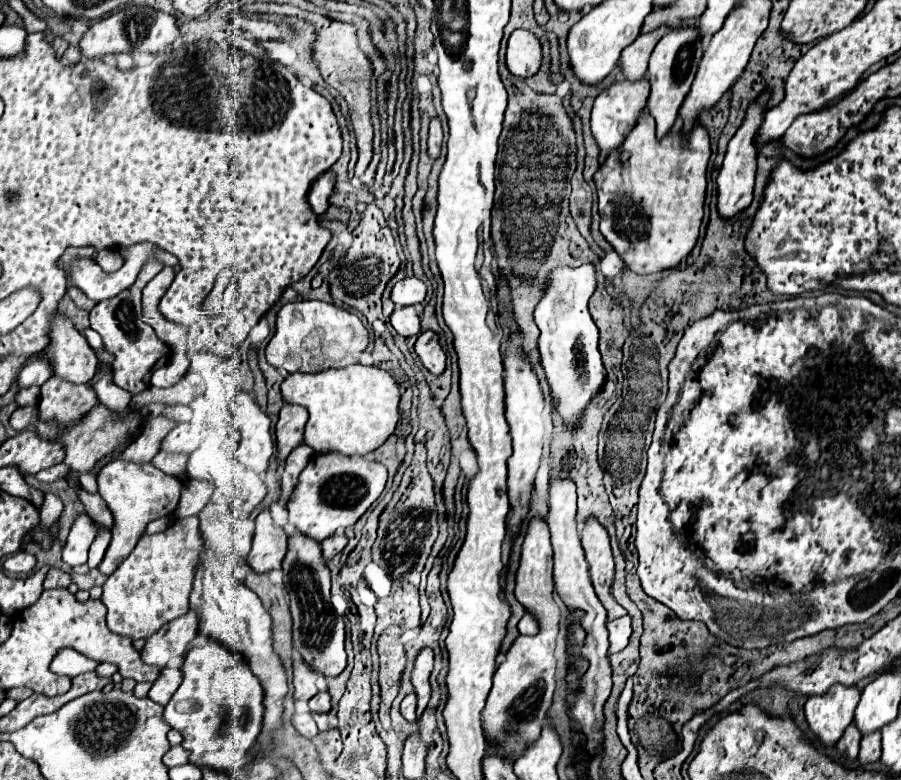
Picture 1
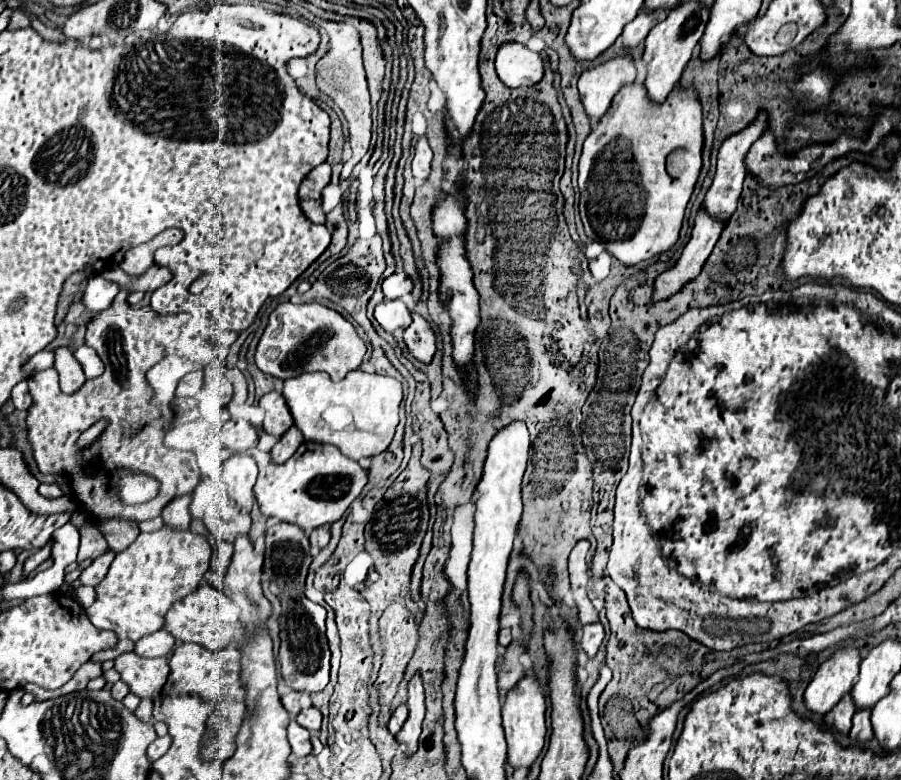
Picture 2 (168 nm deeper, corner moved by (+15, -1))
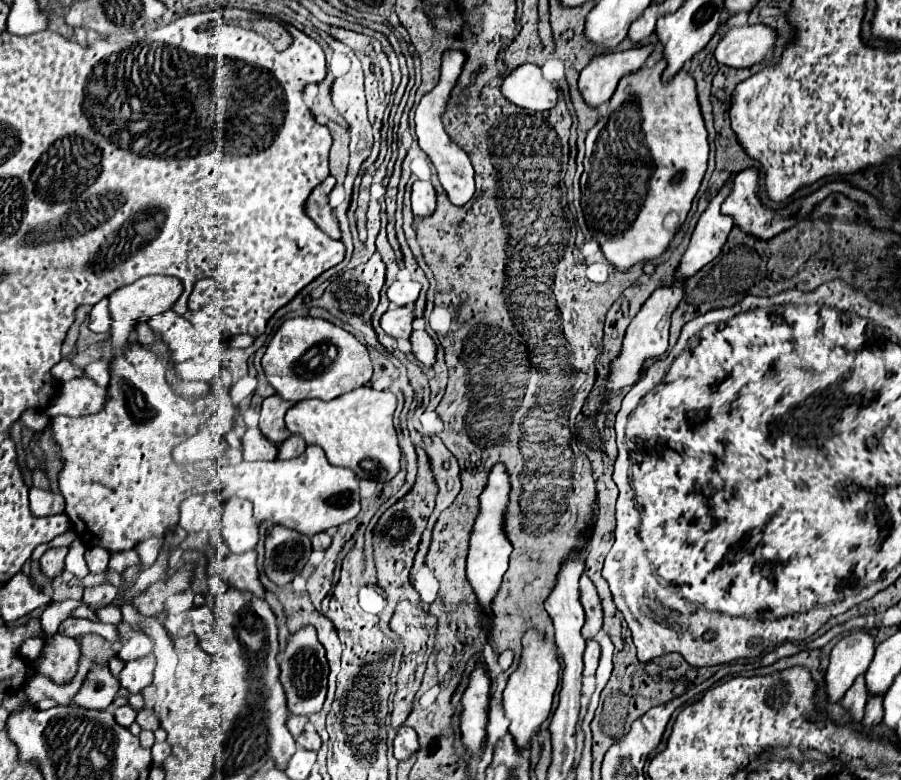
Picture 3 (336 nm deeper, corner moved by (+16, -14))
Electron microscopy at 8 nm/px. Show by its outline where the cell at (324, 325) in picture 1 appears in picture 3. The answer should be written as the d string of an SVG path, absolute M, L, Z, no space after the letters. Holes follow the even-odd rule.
M322 318L286 320L270 340L262 366L276 394L292 402L306 398L334 400L344 392L368 384L372 378L372 360L368 348L344 328Z

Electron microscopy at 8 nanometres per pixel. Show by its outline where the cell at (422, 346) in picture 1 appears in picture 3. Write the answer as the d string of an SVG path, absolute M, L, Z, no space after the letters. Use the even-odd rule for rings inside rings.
M414 330L412 332L412 354L416 360L420 360L424 366L432 366L436 360L436 344L428 336L426 330Z

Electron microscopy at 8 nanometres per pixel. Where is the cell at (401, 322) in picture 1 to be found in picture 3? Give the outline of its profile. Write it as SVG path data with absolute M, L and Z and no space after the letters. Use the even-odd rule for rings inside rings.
M408 306L402 308L392 308L388 310L382 320L380 326L382 330L392 336L392 338L410 338L412 332L412 320L414 320L414 312Z

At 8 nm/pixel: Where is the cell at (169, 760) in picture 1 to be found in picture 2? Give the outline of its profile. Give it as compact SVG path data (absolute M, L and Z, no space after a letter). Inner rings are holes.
M165 735L165 737L157 737L157 739L149 745L149 749L147 749L147 757L149 757L149 761L153 763L153 761L157 761L159 757L163 757L163 755L167 753L169 745L171 745L171 737L169 737L169 735Z

